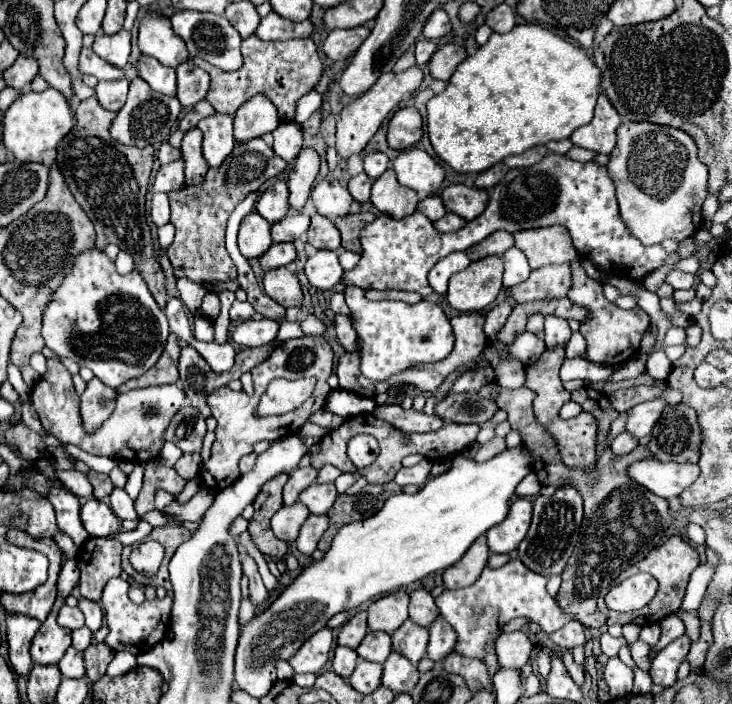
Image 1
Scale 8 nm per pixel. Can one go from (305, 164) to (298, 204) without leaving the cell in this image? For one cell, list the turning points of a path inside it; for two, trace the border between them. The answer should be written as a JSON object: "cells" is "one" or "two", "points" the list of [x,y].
{"cells":"one","points":[[304,184]]}

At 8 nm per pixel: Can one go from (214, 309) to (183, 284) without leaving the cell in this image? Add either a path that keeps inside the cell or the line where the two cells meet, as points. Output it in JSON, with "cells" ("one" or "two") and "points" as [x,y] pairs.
{"cells":"two","points":[[203,316],[203,313],[201,312],[201,302],[202,299],[206,296],[206,293],[209,292]]}

